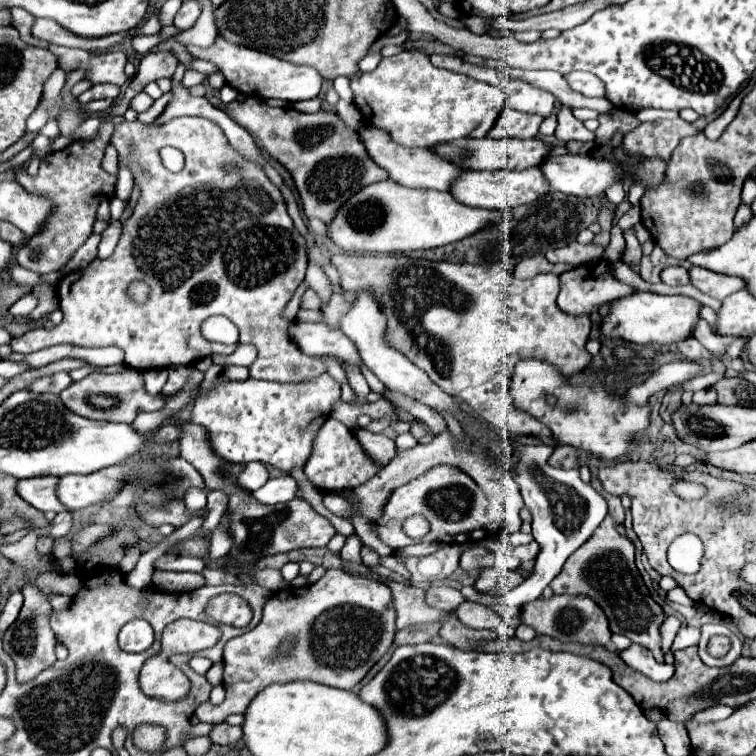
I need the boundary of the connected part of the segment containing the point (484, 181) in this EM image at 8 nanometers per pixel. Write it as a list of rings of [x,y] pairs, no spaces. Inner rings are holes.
[[[532,168],[524,172],[510,172],[510,170],[492,170],[492,172],[476,172],[466,170],[458,180],[456,186],[452,186],[452,196],[458,202],[464,202],[466,206],[476,208],[488,208],[488,210],[514,210],[518,206],[536,202],[538,198],[546,196],[550,192],[550,184],[544,178],[542,170]]]

